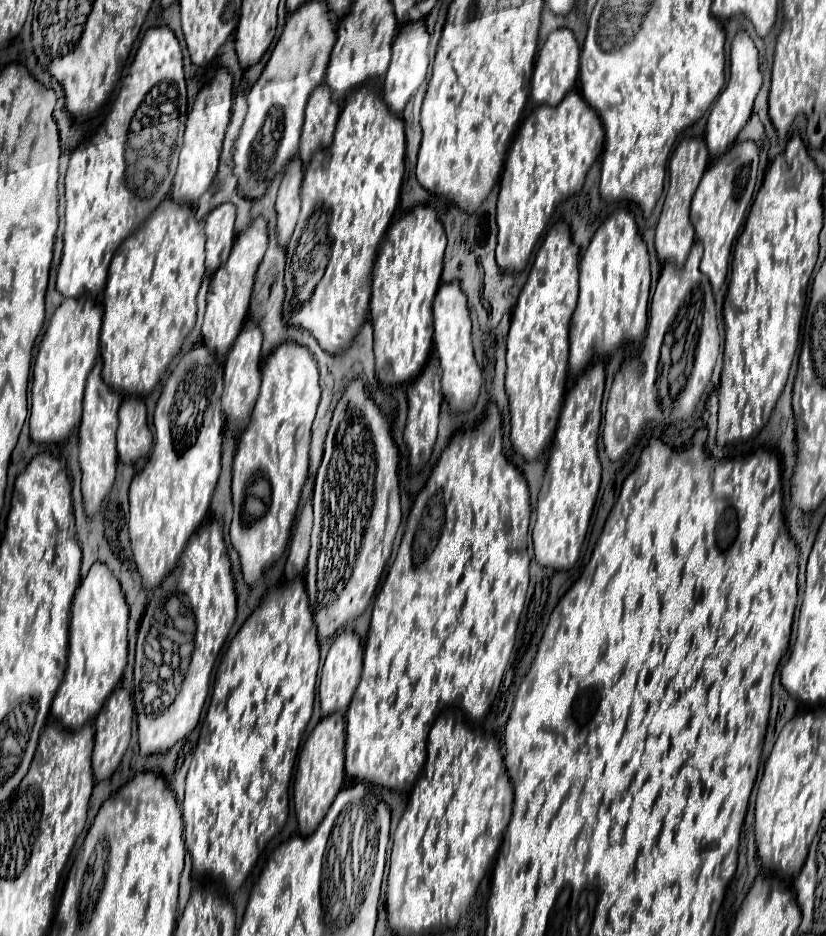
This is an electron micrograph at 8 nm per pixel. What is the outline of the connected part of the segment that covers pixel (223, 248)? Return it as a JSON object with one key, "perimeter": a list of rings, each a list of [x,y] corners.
{"perimeter":[[[222,204],[214,208],[204,222],[204,234],[208,238],[206,240],[208,276],[212,276],[230,256],[234,244],[234,216],[236,216],[234,204]]]}

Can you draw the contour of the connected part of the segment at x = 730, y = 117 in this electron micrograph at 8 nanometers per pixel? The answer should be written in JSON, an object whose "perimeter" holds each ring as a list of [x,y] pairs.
{"perimeter":[[[742,30],[736,34],[736,38],[732,42],[730,80],[728,80],[726,88],[722,90],[722,94],[718,96],[718,102],[712,106],[712,112],[708,116],[706,144],[708,144],[710,158],[722,156],[734,144],[738,132],[744,128],[744,124],[748,122],[748,118],[752,114],[752,104],[754,104],[754,98],[756,98],[760,86],[762,86],[762,74],[758,70],[758,50],[756,50],[752,38]]]}

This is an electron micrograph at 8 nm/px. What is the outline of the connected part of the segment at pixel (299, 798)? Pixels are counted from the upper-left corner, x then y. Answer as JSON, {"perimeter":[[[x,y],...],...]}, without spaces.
{"perimeter":[[[338,712],[322,718],[302,746],[298,768],[294,772],[294,808],[298,816],[298,828],[304,836],[310,836],[318,828],[318,824],[322,822],[336,794],[342,788],[344,740],[346,740],[346,722],[344,722],[344,714]]]}

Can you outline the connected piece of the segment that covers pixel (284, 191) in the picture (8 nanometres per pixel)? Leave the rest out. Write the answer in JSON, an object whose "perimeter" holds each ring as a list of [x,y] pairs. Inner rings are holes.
{"perimeter":[[[294,158],[284,172],[280,190],[278,190],[278,200],[276,200],[276,214],[278,214],[278,224],[276,224],[276,232],[278,232],[278,244],[282,248],[288,246],[298,214],[300,214],[300,188],[302,188],[302,162],[300,158]]]}

